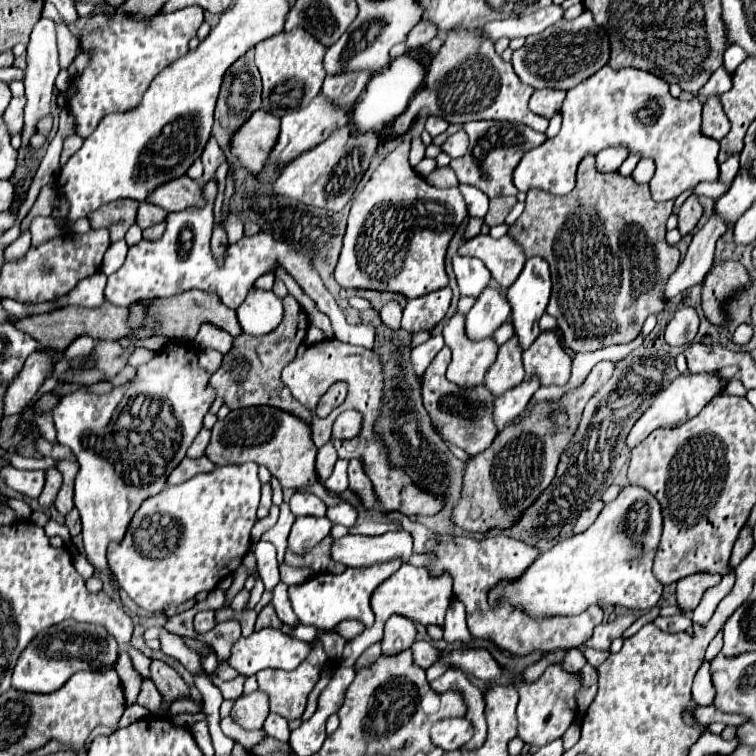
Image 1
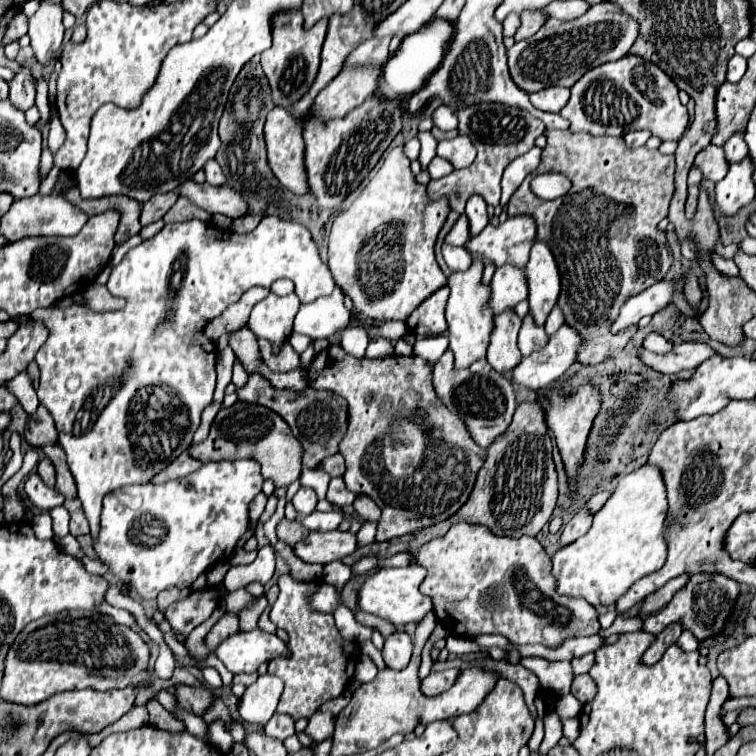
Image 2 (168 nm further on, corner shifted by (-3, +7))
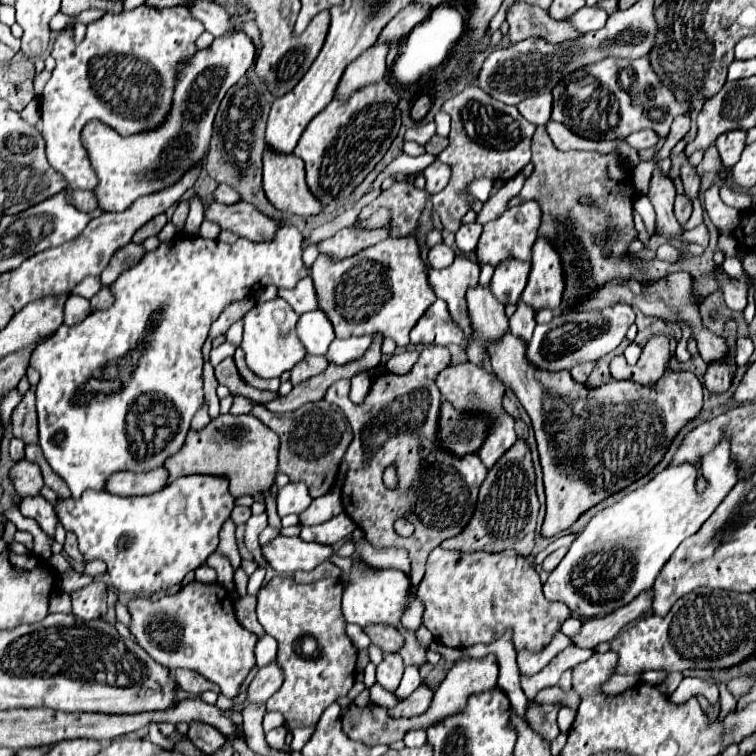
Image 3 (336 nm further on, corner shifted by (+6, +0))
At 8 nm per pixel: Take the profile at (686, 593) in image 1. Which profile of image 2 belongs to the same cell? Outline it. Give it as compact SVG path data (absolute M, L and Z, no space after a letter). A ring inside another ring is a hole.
M695 574L689 578L687 586L679 590L675 598L661 612L655 612L645 618L643 630L649 634L659 634L665 630L665 626L679 622L683 630L689 630L697 638L697 642L715 638L723 632L725 622L733 614L737 596L739 596L739 584L735 580L721 574Z

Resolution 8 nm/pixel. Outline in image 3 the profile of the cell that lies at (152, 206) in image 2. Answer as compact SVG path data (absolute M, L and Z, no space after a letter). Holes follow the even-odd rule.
M160 213L160 215L156 215L154 219L150 219L144 227L140 227L136 233L134 233L134 237L132 237L132 241L134 243L142 243L146 237L150 237L150 235L156 235L164 225L166 225L166 213Z

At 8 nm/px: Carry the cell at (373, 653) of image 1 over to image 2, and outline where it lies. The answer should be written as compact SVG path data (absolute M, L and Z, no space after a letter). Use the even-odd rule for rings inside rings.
M361 654L359 662L357 662L357 666L355 666L355 680L359 680L359 682L371 682L375 676L377 676L375 664L371 662L369 656Z

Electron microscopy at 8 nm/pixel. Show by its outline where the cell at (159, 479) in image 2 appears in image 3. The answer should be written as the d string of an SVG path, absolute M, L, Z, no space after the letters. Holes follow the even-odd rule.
M164 467L146 473L116 473L110 477L106 491L114 495L146 495L166 487L168 471Z

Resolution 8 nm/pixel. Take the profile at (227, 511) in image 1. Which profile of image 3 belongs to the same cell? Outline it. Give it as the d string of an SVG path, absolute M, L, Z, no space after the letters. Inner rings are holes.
M186 475L152 495L140 497L86 491L78 501L72 497L66 501L60 499L56 513L64 529L76 533L86 563L102 559L118 591L150 597L156 591L178 585L188 571L200 567L214 553L220 529L230 519L232 507L234 497L228 489L228 477Z

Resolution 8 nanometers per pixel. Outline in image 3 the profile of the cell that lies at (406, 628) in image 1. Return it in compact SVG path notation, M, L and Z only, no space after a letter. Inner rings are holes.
M384 653L382 663L376 667L376 681L388 691L396 691L402 673L404 673L404 663L400 653Z

